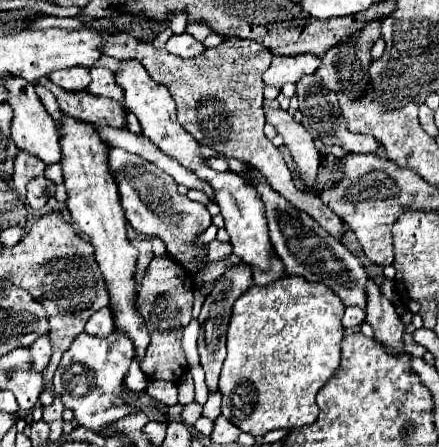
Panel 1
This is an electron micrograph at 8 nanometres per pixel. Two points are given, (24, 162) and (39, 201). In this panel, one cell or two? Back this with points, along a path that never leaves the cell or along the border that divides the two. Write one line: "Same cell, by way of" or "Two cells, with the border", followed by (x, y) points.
Two cells, with the border (24, 199), (27, 195), (28, 183), (32, 179), (37, 179), (38, 177), (45, 176)

